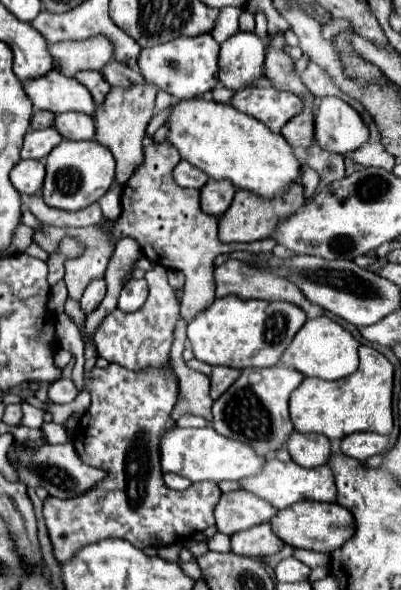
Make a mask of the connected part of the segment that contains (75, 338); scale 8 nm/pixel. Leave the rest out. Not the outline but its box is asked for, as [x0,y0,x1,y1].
[56,313,84,391]

